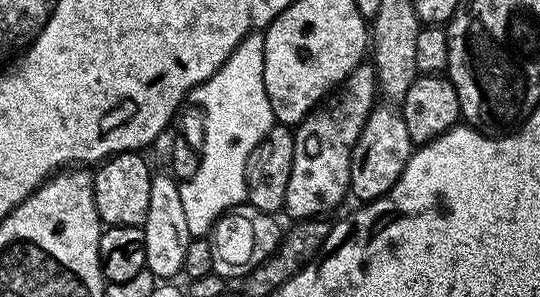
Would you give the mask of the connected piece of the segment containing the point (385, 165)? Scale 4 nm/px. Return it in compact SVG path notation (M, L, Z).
M373 107L362 126L362 132L358 134L358 142L350 158L348 183L351 199L356 199L356 202L376 200L388 193L394 182L398 182L406 162L412 157L414 145L409 131L406 130L406 122L401 113L395 107L392 108Z

